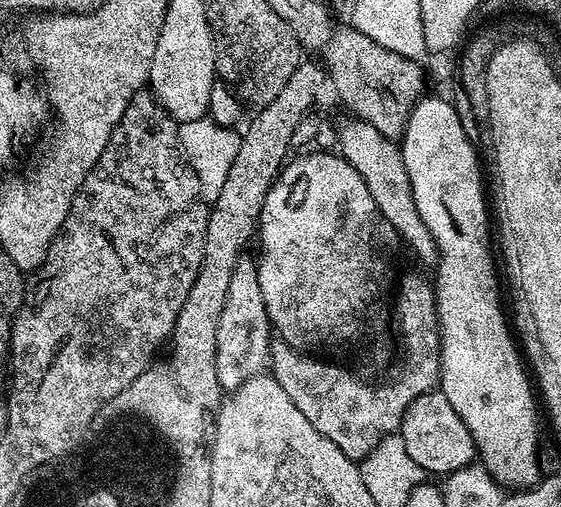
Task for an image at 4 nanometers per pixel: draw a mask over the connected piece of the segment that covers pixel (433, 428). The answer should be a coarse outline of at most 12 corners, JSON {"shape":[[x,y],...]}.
{"shape":[[439,390],[410,402],[398,435],[428,474],[467,468],[470,430]]}

